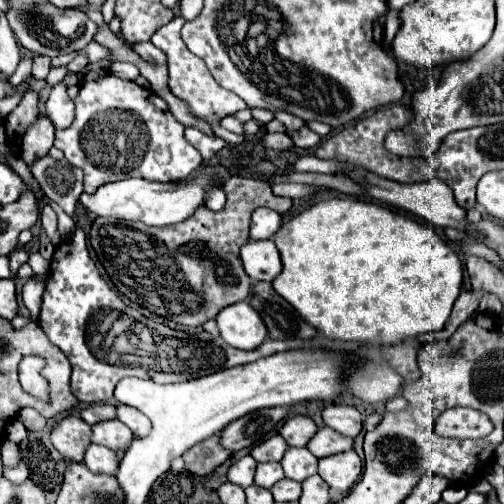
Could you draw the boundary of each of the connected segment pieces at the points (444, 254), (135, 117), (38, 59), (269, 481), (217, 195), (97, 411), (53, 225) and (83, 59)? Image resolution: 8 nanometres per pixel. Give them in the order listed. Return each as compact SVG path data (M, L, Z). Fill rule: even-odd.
M335 198L335 200L323 200L313 204L309 210L301 212L299 216L291 218L287 224L279 228L275 234L275 244L281 254L283 262L283 272L273 280L273 288L283 296L313 328L319 330L329 340L357 340L357 342L371 342L379 346L389 346L389 344L399 344L407 338L415 338L423 332L439 332L453 308L453 302L457 300L463 284L463 264L457 256L457 252L437 234L435 228L431 225L421 224L413 217L395 212L391 208L385 208L381 204L375 204L371 200L361 200L361 198Z
M111 74L81 86L75 98L75 120L69 128L55 132L55 148L63 150L65 158L83 170L87 194L95 194L99 186L121 178L185 180L203 164L201 154L185 140L183 124L175 120L165 100Z
M33 54L33 76L37 80L45 80L49 74L49 56L41 56L41 54Z
M257 464L257 472L255 472L255 484L257 486L271 488L281 478L283 478L281 464Z
M215 188L215 192L211 192L211 196L207 196L207 208L223 210L223 206L225 206L225 192L221 188Z
M91 404L81 410L79 414L87 424L97 424L101 420L111 420L115 418L115 406L113 404Z
M45 205L41 209L40 220L43 230L47 232L47 236L51 238L51 242L53 242L53 244L59 244L61 238L59 238L59 232L57 232L57 216L55 216L55 212L49 208L49 205Z
M79 52L69 64L67 64L67 74L77 74L79 70L83 70L87 66L87 56L85 52Z

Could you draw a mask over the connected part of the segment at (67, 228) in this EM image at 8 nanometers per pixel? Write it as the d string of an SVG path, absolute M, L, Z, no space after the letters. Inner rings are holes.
M43 196L43 200L47 200L47 204L51 204L53 206L53 210L57 212L58 216L58 230L61 234L61 238L63 240L69 240L69 238L73 238L73 232L75 232L75 224L73 224L73 220L57 206L55 202L51 202L47 196Z

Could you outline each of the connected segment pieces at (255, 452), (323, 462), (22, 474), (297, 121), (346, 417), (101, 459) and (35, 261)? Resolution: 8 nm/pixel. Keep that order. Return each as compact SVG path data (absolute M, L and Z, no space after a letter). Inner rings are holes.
M277 434L261 444L257 444L253 450L251 450L251 456L257 460L257 462L279 462L283 458L287 450L287 442Z
M355 450L319 460L319 476L339 492L349 492L361 474L361 460Z
M19 454L19 464L17 466L13 466L13 468L5 468L3 470L3 476L7 476L11 482L15 482L15 484L21 484L23 480L27 480L27 476L29 476L29 470L27 470L27 466L25 466L25 458L23 458L23 454Z
M277 111L275 112L275 118L285 125L286 132L294 132L305 125L303 120L292 114L289 114L288 112Z
M331 404L323 410L323 422L337 430L343 436L351 436L355 438L361 428L363 428L363 420L361 420L361 412L353 406L345 406L345 404Z
M91 444L85 452L83 464L95 474L115 474L117 472L117 456L111 448Z
M35 252L35 254L29 256L29 266L33 268L35 276L45 276L47 270L49 270L49 262L39 252Z

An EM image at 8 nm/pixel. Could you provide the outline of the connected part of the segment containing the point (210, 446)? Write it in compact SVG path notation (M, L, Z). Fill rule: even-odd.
M217 432L215 436L199 442L191 450L187 450L183 454L185 470L195 474L195 476L207 476L217 466L221 466L225 460L229 460L231 458L231 450L223 448L219 438L221 438L221 432Z

